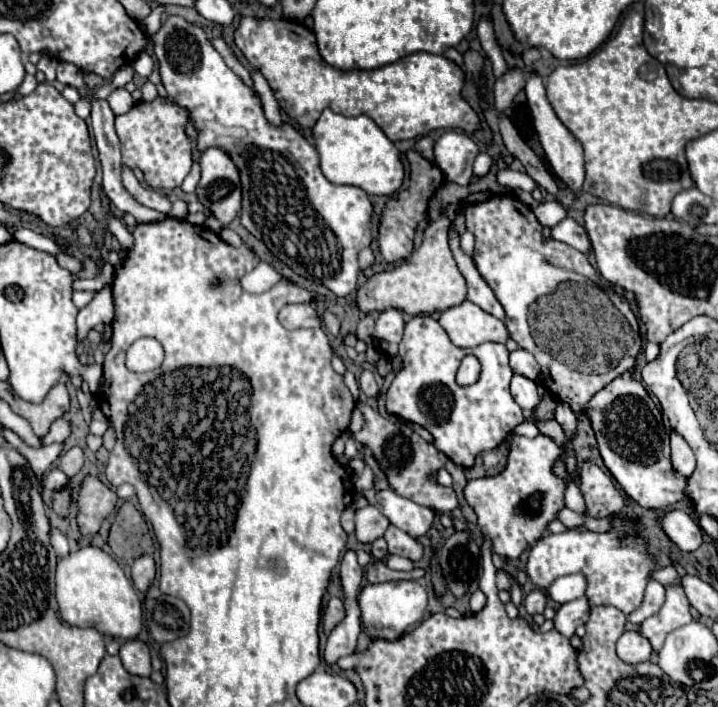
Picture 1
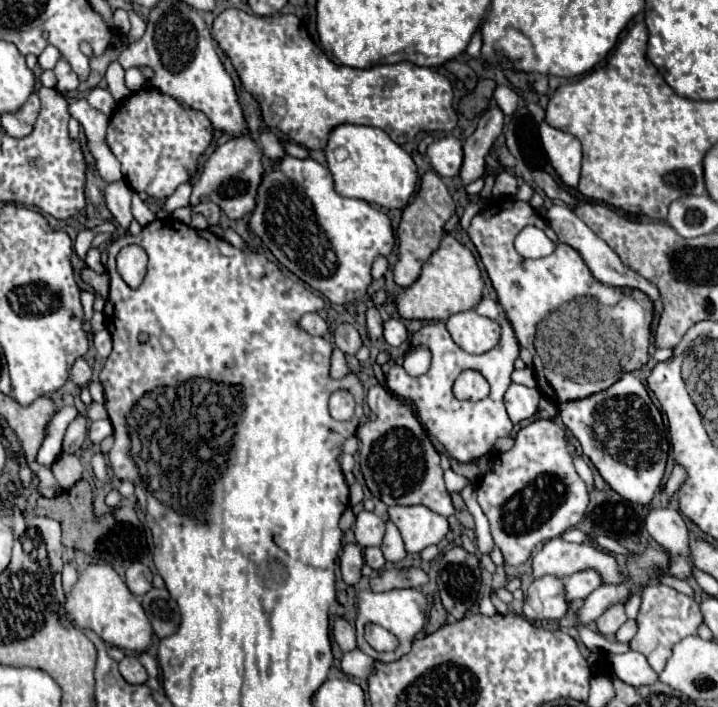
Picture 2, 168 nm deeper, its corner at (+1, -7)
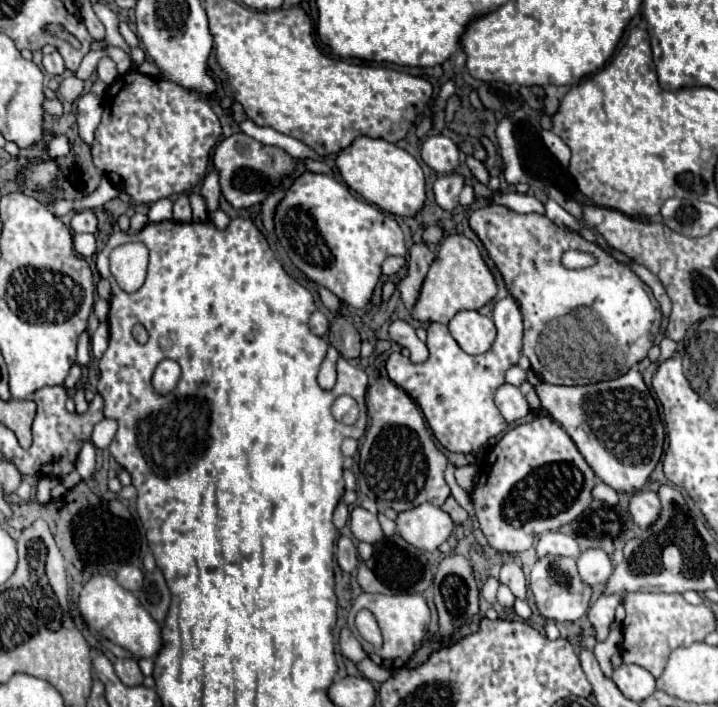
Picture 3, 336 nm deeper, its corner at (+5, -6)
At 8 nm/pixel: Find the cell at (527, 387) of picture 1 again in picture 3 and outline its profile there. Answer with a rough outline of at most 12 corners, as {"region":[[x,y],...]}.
{"region":[[502,384],[494,402],[506,422],[530,412],[520,388]]}

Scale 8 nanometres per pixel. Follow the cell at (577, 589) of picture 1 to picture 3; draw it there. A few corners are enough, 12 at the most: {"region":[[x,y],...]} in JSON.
{"region":[[588,548],[578,558],[586,584],[606,582],[612,574],[610,554]]}

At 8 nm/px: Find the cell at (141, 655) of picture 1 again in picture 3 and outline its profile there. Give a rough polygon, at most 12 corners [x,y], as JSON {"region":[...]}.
{"region":[[134,658],[114,662],[114,672],[126,686],[140,686],[142,672]]}

